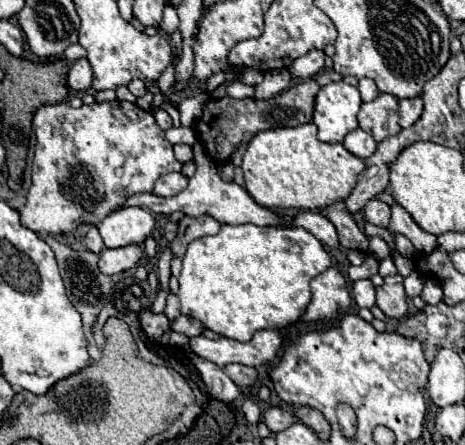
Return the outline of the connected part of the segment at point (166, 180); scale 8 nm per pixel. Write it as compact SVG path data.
M172 172L172 174L164 174L156 180L154 184L154 194L156 196L176 196L178 192L182 192L186 188L188 180L180 174L180 172Z

